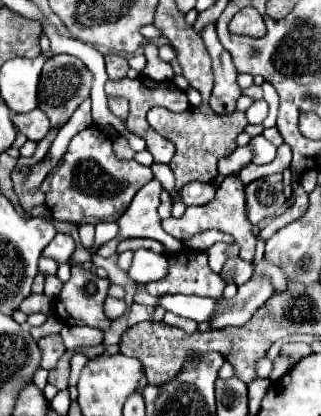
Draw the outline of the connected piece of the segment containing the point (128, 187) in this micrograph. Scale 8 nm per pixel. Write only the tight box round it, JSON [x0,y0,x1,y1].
[40,127,152,225]

